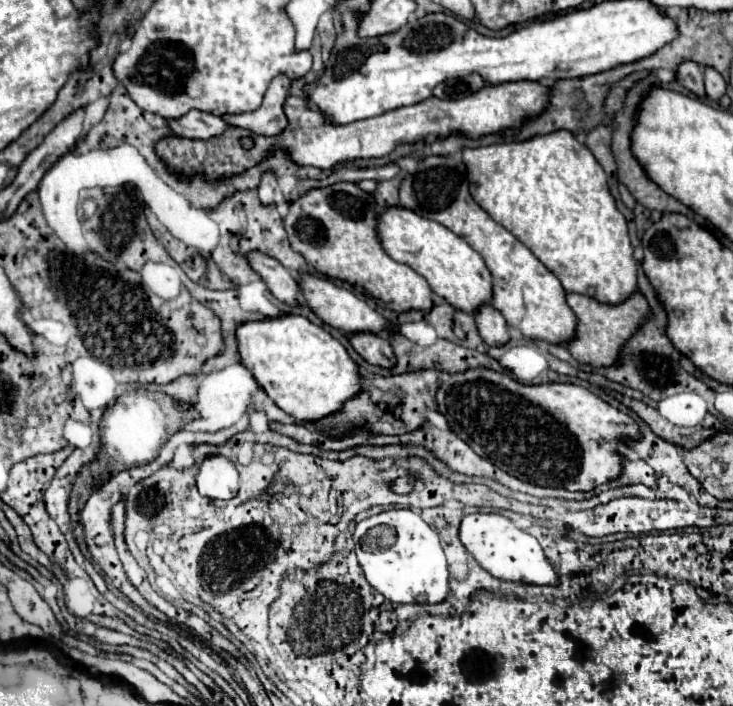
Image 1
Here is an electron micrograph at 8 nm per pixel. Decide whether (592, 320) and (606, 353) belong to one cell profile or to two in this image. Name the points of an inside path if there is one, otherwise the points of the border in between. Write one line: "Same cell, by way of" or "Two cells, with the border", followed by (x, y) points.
Same cell, by way of (603, 336)

